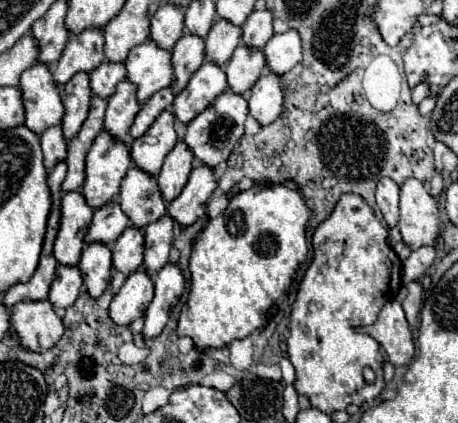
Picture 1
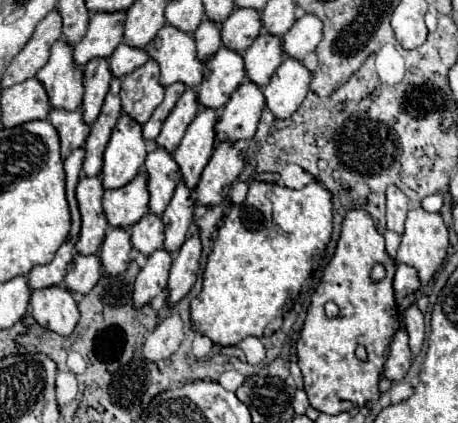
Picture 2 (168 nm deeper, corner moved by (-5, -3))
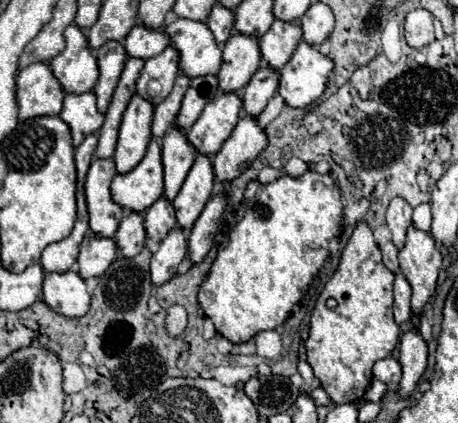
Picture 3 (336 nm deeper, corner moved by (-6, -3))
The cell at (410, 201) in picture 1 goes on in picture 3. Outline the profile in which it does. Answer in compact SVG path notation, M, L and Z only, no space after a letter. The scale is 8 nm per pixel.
M410 225L406 245L400 249L398 259L404 277L412 285L412 309L414 313L420 313L436 289L442 267L442 253L438 243L428 231Z

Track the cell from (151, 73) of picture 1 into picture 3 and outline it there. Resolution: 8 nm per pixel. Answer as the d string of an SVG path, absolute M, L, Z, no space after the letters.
M176 19L162 27L162 33L170 37L170 45L178 51L182 75L194 79L200 75L216 75L222 63L222 49L212 39L206 23Z

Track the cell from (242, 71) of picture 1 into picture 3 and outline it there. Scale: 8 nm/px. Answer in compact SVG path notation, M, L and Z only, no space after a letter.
M274 21L270 31L260 39L262 59L270 69L280 71L300 43L300 27L294 23Z

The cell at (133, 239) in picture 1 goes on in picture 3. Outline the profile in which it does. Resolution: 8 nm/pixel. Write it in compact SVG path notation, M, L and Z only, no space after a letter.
M160 197L150 209L144 211L144 229L148 239L162 241L168 235L168 231L174 227L176 227L174 207L164 197Z

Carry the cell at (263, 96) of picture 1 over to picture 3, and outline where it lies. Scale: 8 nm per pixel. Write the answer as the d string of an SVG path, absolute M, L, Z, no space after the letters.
M300 43L296 51L292 53L290 61L280 69L280 83L278 83L278 93L290 107L308 107L314 99L318 99L328 83L328 77L332 73L332 61L324 55L318 53L316 47L308 43Z

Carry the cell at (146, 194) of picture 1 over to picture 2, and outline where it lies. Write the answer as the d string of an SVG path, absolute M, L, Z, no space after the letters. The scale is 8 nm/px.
M159 147L147 155L145 171L149 175L149 181L147 181L149 195L151 195L149 209L151 209L151 213L161 215L165 211L165 207L169 205L177 183L181 181L179 165L175 163L173 155L167 149Z

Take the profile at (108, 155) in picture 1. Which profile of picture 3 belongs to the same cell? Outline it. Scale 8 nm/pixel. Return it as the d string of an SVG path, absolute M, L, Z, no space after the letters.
M134 95L124 111L120 133L118 133L118 145L114 151L114 163L118 173L132 171L140 159L146 155L146 147L150 143L150 123L152 123L154 107L140 99L140 95Z

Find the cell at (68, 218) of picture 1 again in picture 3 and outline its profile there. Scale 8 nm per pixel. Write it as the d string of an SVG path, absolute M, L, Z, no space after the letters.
M94 159L84 183L90 231L100 237L112 237L118 227L118 215L122 215L122 207L110 199L110 181L114 175L116 167L112 159Z

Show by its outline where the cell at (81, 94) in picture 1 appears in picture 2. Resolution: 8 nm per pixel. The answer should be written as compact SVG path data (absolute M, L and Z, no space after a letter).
M95 57L85 67L85 97L83 97L83 119L85 123L93 123L101 111L103 99L109 91L109 83L113 79L109 69L109 59Z

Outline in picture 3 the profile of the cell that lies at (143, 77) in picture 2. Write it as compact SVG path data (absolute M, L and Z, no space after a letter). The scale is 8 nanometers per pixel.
M166 47L160 55L146 59L136 81L136 93L152 105L162 103L170 95L174 79L180 73L176 59L178 55L174 47Z

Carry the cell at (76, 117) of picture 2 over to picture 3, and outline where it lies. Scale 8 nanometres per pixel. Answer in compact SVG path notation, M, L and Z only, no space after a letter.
M92 93L66 95L60 117L70 127L74 147L78 147L88 135L96 133L104 123L104 115L96 111L96 97Z

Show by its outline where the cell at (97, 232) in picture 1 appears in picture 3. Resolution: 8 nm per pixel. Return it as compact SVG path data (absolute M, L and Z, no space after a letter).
M158 143L148 145L144 159L126 175L116 175L112 179L112 201L126 211L144 213L156 199L162 197L162 163Z

